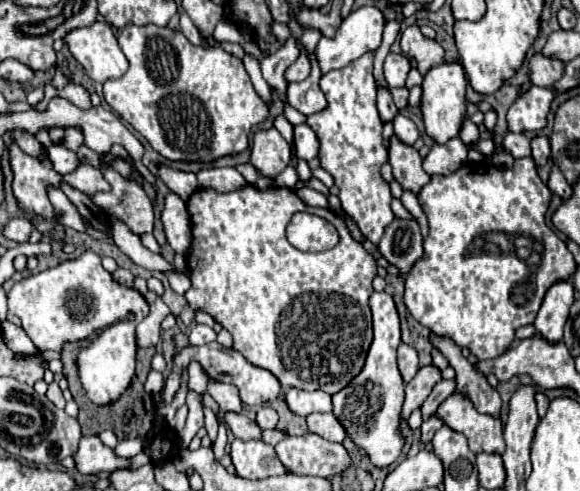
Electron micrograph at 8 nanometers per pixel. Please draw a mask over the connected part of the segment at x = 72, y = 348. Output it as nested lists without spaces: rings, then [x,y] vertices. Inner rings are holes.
[[[67,344],[63,350],[61,350],[61,362],[63,362],[63,376],[67,378],[69,382],[69,390],[75,398],[75,402],[79,404],[81,412],[79,412],[79,424],[81,424],[81,432],[83,434],[99,434],[101,430],[107,430],[111,428],[119,440],[123,438],[135,438],[135,436],[141,436],[145,432],[149,432],[153,426],[155,426],[155,404],[151,400],[151,396],[145,394],[143,390],[143,382],[147,380],[147,374],[151,370],[151,358],[155,354],[155,346],[149,346],[149,348],[139,348],[137,350],[139,358],[137,358],[137,372],[135,372],[135,378],[133,378],[133,384],[119,396],[119,400],[115,400],[113,404],[107,404],[107,406],[97,406],[93,404],[87,394],[83,394],[83,388],[81,388],[81,382],[79,382],[79,370],[77,370],[77,364],[75,364],[75,356],[77,356],[77,346],[75,344]]]

